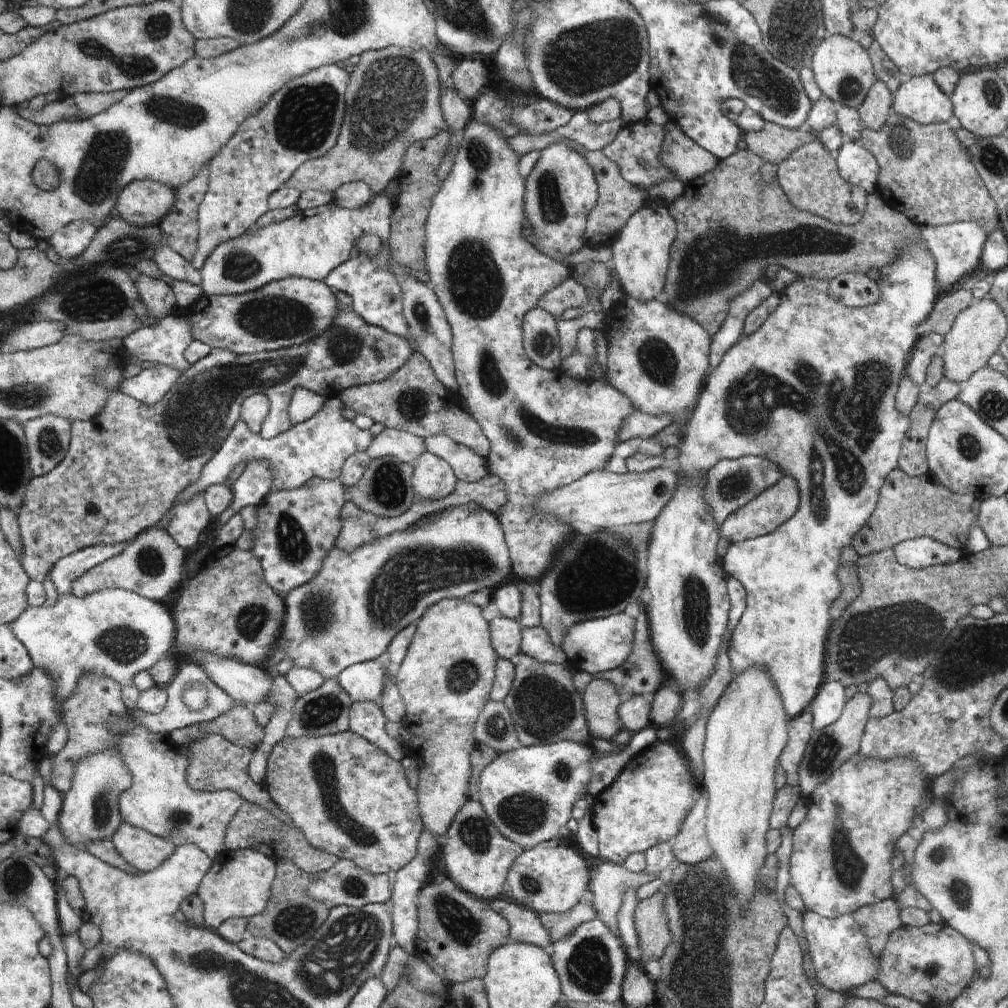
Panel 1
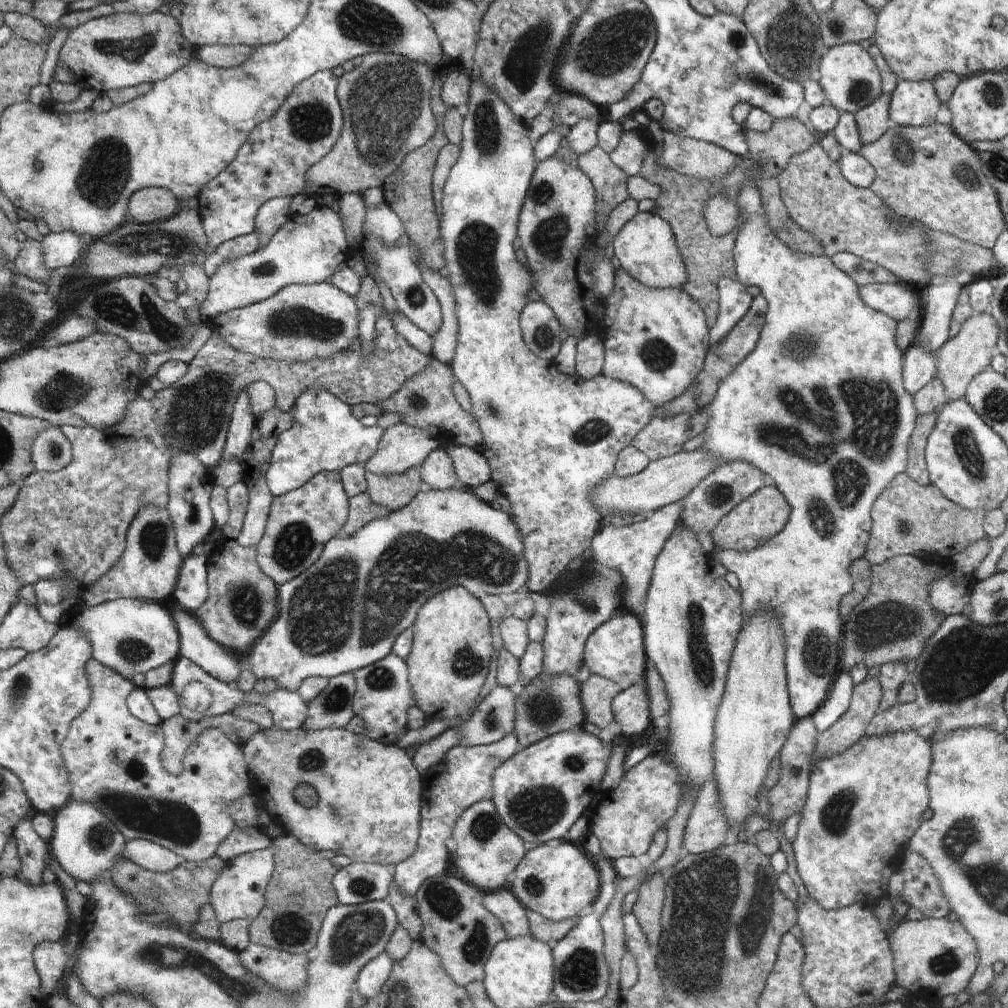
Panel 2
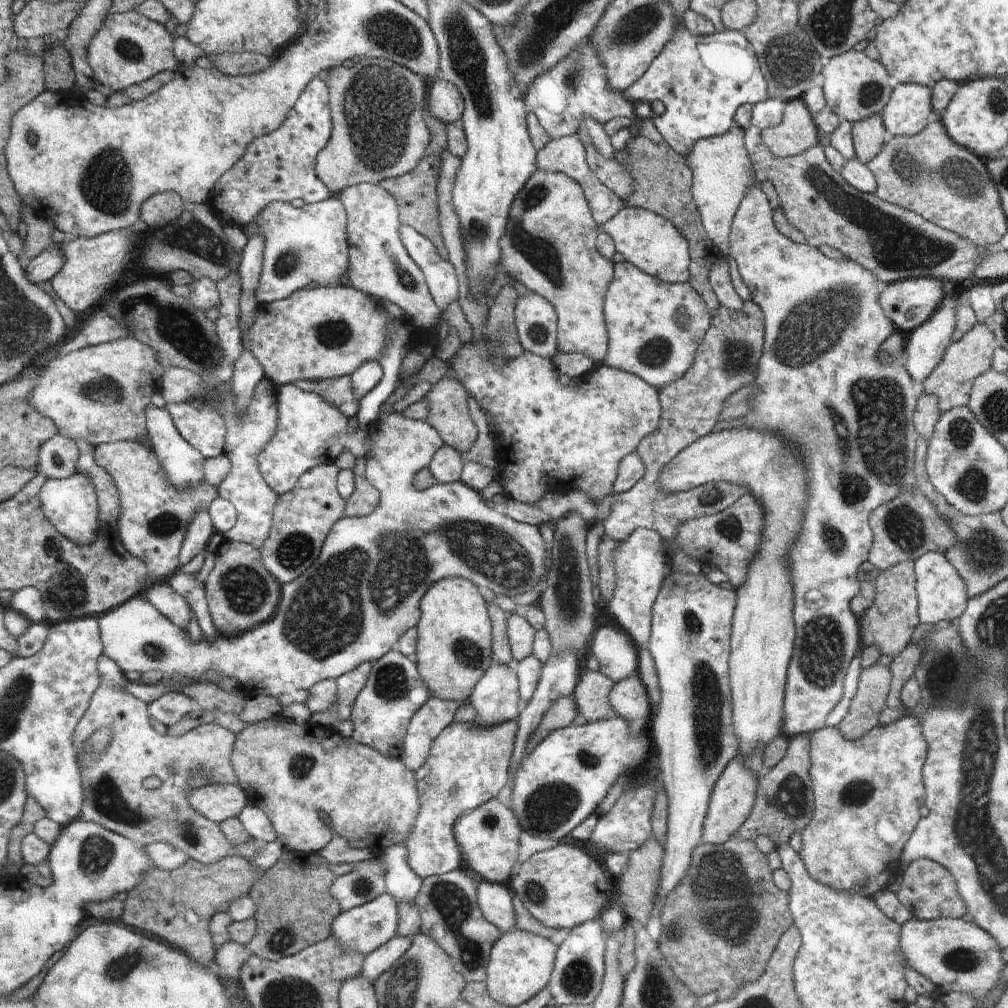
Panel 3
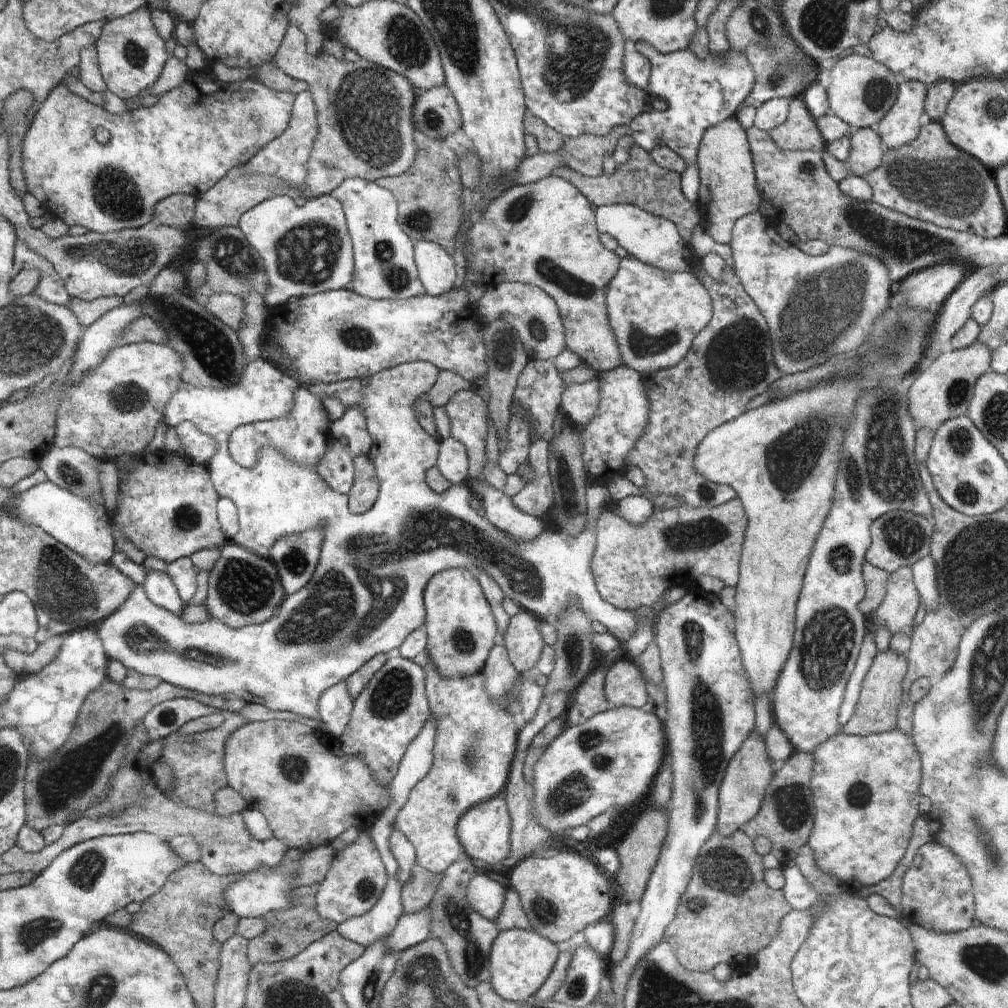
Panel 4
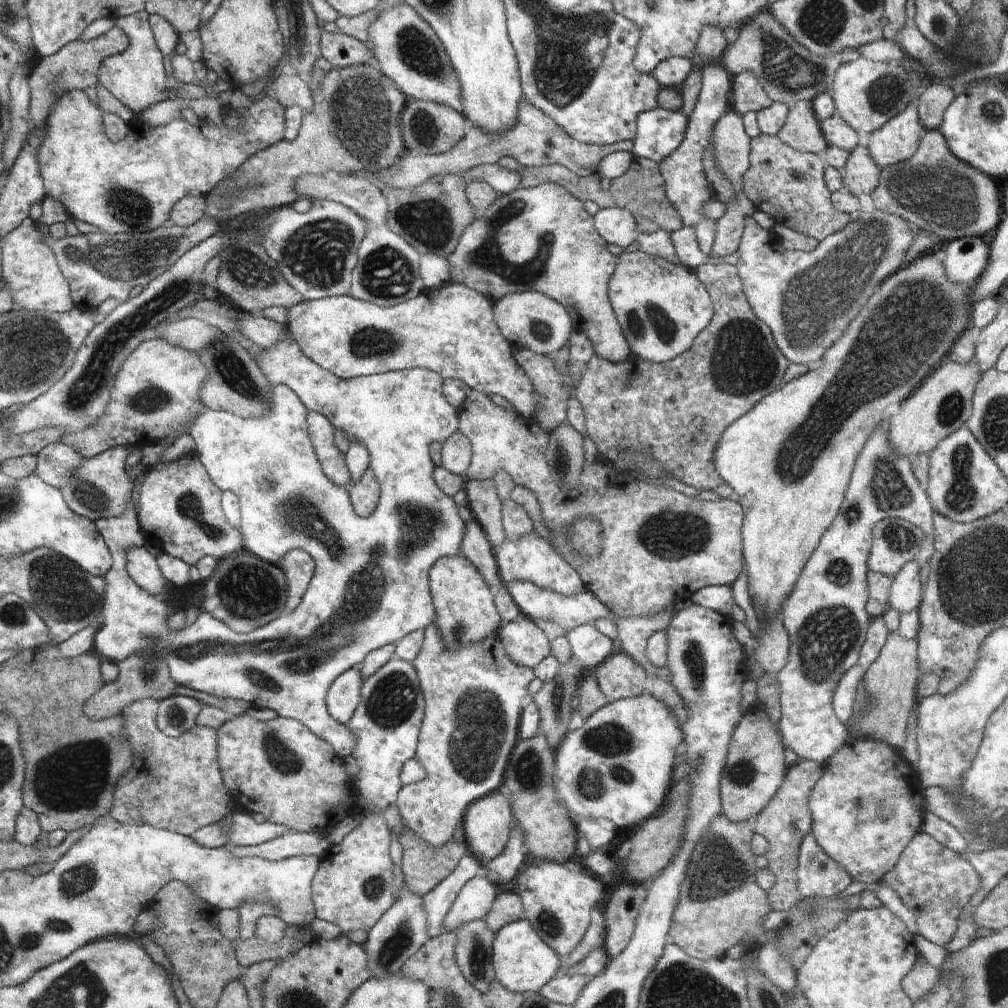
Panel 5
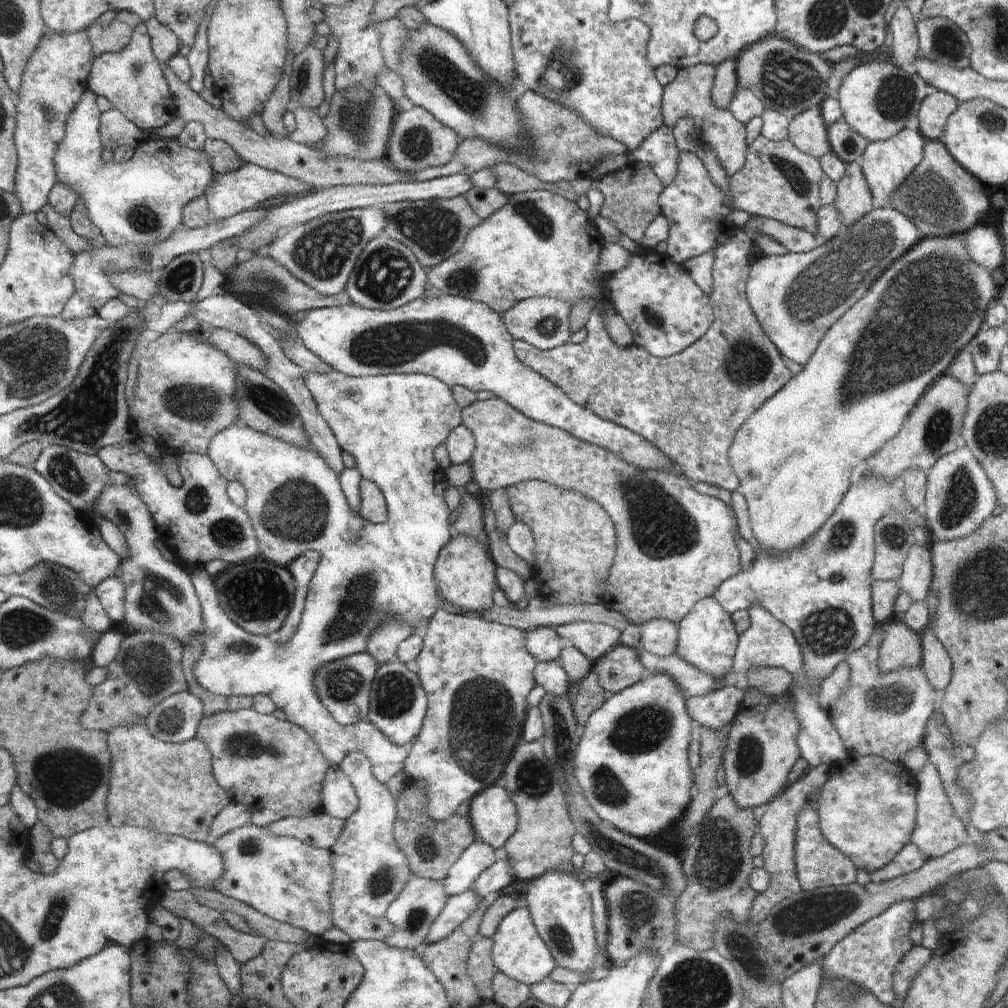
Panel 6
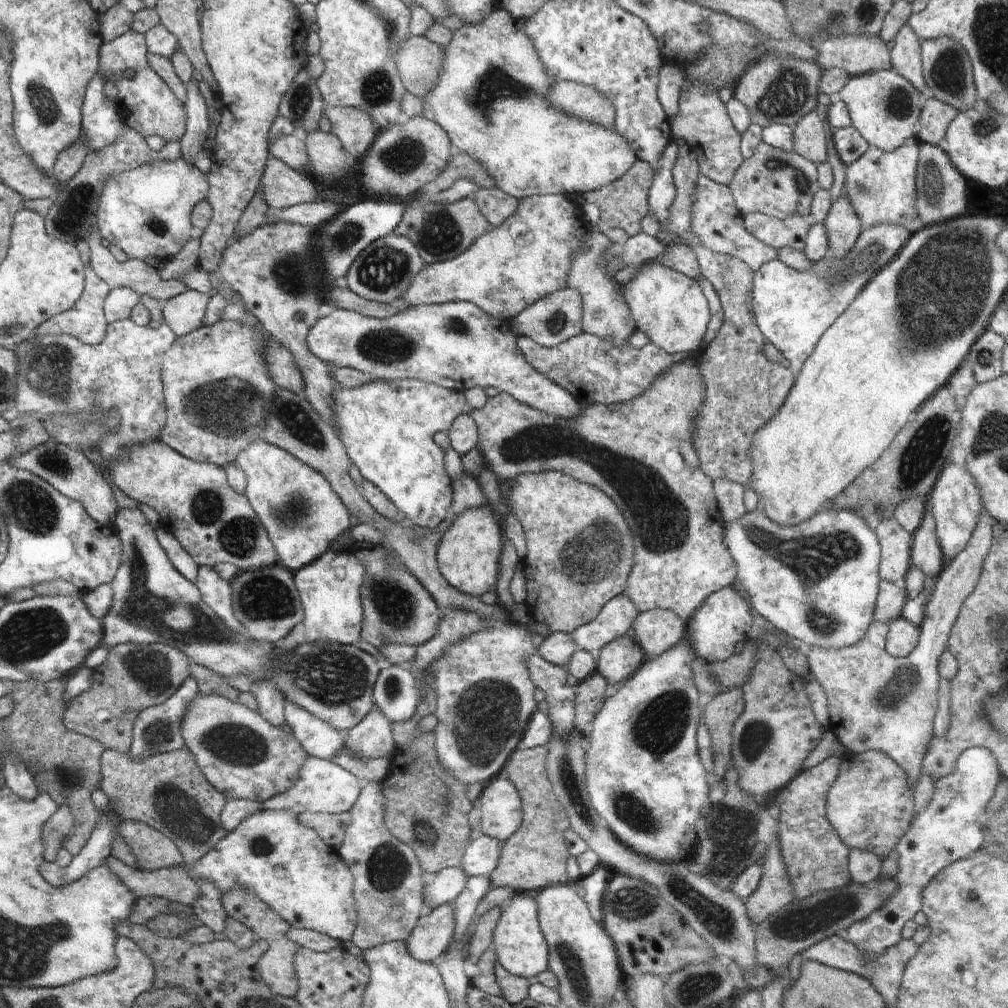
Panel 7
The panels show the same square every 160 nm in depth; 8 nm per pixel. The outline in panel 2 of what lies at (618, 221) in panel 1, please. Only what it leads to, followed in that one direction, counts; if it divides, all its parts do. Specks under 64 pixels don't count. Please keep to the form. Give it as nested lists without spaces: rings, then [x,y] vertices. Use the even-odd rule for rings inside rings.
[[[598,145],[587,153],[577,156],[577,166],[590,178],[598,194],[597,228],[602,221],[606,221],[616,206],[629,198],[627,191],[629,176],[618,168],[612,162],[609,153]]]

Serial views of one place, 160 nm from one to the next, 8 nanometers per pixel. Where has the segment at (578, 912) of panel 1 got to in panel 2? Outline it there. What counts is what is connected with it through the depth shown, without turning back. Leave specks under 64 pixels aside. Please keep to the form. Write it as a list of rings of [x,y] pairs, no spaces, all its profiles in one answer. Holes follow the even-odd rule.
[[[526,908],[526,916],[530,923],[531,935],[545,942],[551,949],[554,943],[564,938],[579,921],[578,916],[574,919],[553,921],[528,908]]]

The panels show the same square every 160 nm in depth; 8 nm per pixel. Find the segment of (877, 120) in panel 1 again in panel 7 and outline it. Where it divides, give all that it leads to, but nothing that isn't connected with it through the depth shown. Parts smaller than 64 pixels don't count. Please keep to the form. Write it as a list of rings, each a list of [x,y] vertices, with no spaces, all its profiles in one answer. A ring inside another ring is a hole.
[[[844,192],[831,206],[823,225],[829,240],[827,257],[832,259],[843,259],[862,233],[860,219]]]

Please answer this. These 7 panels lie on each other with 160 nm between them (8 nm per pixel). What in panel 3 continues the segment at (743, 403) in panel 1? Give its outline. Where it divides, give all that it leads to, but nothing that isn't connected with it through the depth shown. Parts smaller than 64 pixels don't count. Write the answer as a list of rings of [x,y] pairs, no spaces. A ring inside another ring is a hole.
[[[755,178],[755,184],[749,187],[746,196],[741,200],[735,217],[731,224],[729,234],[729,256],[734,259],[738,272],[744,284],[748,286],[752,301],[754,301],[764,313],[765,318],[765,341],[763,353],[758,363],[758,372],[755,382],[759,393],[751,403],[751,410],[744,425],[756,427],[758,430],[776,431],[787,438],[796,447],[803,458],[803,463],[809,474],[809,501],[805,508],[801,533],[798,540],[794,541],[789,552],[789,569],[794,589],[793,621],[795,624],[795,645],[790,664],[787,670],[786,690],[784,697],[784,720],[782,734],[787,738],[798,735],[808,735],[827,726],[826,719],[834,710],[837,702],[843,697],[843,682],[854,655],[863,648],[861,642],[860,625],[858,617],[850,608],[850,601],[860,594],[861,586],[857,579],[859,566],[867,560],[869,550],[873,543],[873,532],[869,525],[869,514],[881,504],[890,502],[901,492],[917,488],[917,480],[914,474],[915,446],[919,434],[913,425],[913,414],[920,396],[919,388],[913,378],[908,374],[905,366],[894,362],[890,366],[883,365],[879,361],[880,352],[878,347],[896,330],[893,322],[884,314],[879,303],[880,290],[876,287],[878,279],[867,268],[859,265],[856,261],[846,258],[842,261],[824,256],[816,247],[807,242],[798,244],[780,234],[775,227],[774,210],[759,187],[760,182]]]

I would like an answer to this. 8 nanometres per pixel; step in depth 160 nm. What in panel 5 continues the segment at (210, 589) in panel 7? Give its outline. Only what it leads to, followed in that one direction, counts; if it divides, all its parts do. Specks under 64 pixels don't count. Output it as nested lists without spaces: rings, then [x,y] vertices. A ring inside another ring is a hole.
[[[288,334],[286,340],[278,342],[274,348],[262,348],[262,352],[258,356],[252,356],[258,364],[258,368],[262,370],[262,374],[267,378],[270,384],[270,410],[266,410],[266,414],[262,414],[260,418],[242,418],[232,414],[228,410],[211,410],[206,409],[196,418],[196,422],[191,425],[189,435],[194,440],[195,451],[200,463],[206,468],[210,480],[220,488],[221,492],[230,491],[238,496],[241,512],[241,526],[240,536],[242,536],[242,546],[252,555],[268,562],[269,564],[279,565],[282,556],[290,550],[301,549],[306,550],[315,563],[315,574],[310,582],[310,587],[306,590],[298,608],[293,612],[286,612],[280,618],[276,618],[273,622],[268,622],[265,626],[260,626],[252,632],[236,633],[230,630],[224,622],[220,622],[208,614],[206,611],[201,611],[194,624],[184,626],[181,630],[170,630],[168,628],[168,608],[164,601],[157,600],[152,595],[146,593],[138,584],[132,580],[126,571],[126,556],[130,548],[141,548],[147,544],[147,541],[140,530],[137,519],[137,510],[132,498],[126,506],[126,510],[120,516],[113,518],[102,518],[95,522],[98,533],[102,536],[110,555],[112,556],[113,564],[112,569],[103,577],[107,579],[106,590],[104,590],[104,606],[101,614],[101,626],[94,634],[93,650],[100,655],[100,659],[107,659],[108,661],[118,663],[126,660],[128,656],[154,648],[154,652],[158,656],[164,658],[170,678],[176,682],[177,687],[184,687],[190,690],[198,691],[200,693],[214,696],[218,699],[240,699],[251,704],[252,707],[268,708],[278,713],[280,717],[286,719],[293,719],[301,724],[304,724],[312,734],[316,734],[318,738],[324,740],[327,744],[332,746],[334,753],[340,757],[346,757],[354,752],[354,734],[346,728],[344,724],[340,724],[328,714],[326,706],[326,696],[330,686],[340,674],[347,672],[350,668],[356,668],[366,659],[366,656],[388,644],[397,644],[404,636],[414,632],[418,629],[426,629],[433,623],[436,614],[432,604],[432,596],[430,596],[429,588],[429,572],[432,566],[440,560],[440,558],[456,556],[461,554],[462,538],[464,538],[464,530],[466,530],[466,522],[463,521],[458,508],[452,497],[446,496],[442,490],[433,480],[433,471],[435,468],[429,452],[429,446],[432,442],[444,443],[454,432],[458,429],[458,416],[457,410],[454,409],[442,396],[442,382],[443,379],[436,374],[426,370],[426,368],[412,368],[402,371],[395,371],[388,373],[379,373],[376,375],[361,375],[350,379],[340,379],[334,374],[323,370],[318,367],[314,362],[311,362],[302,353],[294,338]],[[308,411],[322,414],[335,430],[342,430],[346,434],[349,442],[362,442],[366,446],[366,450],[370,452],[369,468],[374,472],[374,476],[379,483],[379,498],[376,509],[368,518],[361,518],[355,514],[352,504],[349,500],[349,494],[346,489],[336,486],[332,480],[328,480],[324,475],[322,466],[319,464],[318,458],[312,447],[311,441],[307,436],[307,414]]]

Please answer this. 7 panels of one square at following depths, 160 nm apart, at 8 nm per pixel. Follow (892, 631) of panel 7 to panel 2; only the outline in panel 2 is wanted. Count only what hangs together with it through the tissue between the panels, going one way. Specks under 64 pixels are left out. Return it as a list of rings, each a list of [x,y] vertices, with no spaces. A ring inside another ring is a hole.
[[[867,676],[855,684],[846,714],[817,735],[815,760],[840,754],[866,735],[872,717],[879,711],[882,695],[883,690],[877,676]]]

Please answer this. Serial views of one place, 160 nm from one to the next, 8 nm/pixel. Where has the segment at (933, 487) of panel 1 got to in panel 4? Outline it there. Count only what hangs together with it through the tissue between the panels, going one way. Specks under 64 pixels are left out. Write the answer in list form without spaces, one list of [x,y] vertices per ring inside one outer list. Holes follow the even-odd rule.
[[[888,511],[871,524],[871,543],[865,552],[865,561],[886,571],[889,575],[902,567],[911,567],[924,556],[930,555],[931,536],[934,532],[934,520],[907,513]]]

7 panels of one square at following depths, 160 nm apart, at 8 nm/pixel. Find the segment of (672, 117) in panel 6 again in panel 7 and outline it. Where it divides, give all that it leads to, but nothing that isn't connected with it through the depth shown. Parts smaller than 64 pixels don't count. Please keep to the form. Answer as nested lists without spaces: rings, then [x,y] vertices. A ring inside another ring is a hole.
[[[701,83],[692,84],[688,89],[680,93],[679,112],[675,118],[669,119],[667,125],[671,128],[673,140],[684,138],[686,144],[695,152],[697,163],[699,164],[699,172],[702,175],[707,176],[715,183],[720,183],[727,187],[730,186],[734,173],[744,160],[740,150],[741,134],[734,128],[728,116],[726,105],[716,91],[707,89]]]

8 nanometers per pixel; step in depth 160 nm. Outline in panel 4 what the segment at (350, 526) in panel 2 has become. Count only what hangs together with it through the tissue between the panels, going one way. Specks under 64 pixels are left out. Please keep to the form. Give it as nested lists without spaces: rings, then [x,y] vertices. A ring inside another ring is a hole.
[[[366,455],[353,458],[355,477],[347,494],[350,512],[355,515],[365,513],[374,506],[379,495],[379,478],[374,463]]]

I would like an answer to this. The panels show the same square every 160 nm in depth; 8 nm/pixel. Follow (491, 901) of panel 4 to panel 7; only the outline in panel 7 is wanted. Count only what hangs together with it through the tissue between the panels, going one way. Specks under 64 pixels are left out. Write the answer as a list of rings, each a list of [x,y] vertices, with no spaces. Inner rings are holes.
[[[445,903],[439,907],[430,909],[426,913],[426,916],[418,919],[415,929],[405,940],[406,948],[416,960],[423,963],[435,963],[450,944],[450,939],[452,938],[454,930],[454,923],[454,909],[450,903]]]

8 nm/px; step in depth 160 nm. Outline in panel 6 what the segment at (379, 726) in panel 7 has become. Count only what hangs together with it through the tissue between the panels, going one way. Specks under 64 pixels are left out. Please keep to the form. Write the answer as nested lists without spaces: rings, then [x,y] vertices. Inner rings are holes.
[[[350,752],[338,766],[346,778],[352,782],[359,799],[358,810],[346,820],[346,824],[338,842],[330,848],[332,874],[334,882],[330,886],[330,904],[332,904],[332,922],[342,932],[345,932],[353,942],[360,940],[384,941],[392,931],[390,922],[386,920],[388,906],[396,900],[396,896],[404,890],[406,882],[412,873],[408,866],[408,858],[402,854],[394,840],[394,822],[397,818],[395,798],[386,785],[381,784],[372,774],[372,764],[362,752]]]

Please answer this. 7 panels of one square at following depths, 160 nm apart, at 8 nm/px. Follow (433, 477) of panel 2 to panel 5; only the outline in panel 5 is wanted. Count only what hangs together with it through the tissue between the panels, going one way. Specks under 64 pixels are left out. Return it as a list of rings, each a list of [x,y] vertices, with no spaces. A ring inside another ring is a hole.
[[[454,432],[446,442],[443,443],[442,452],[442,467],[446,468],[450,474],[460,476],[465,483],[469,479],[466,477],[466,472],[471,464],[472,450],[470,442],[466,440],[464,434]]]

